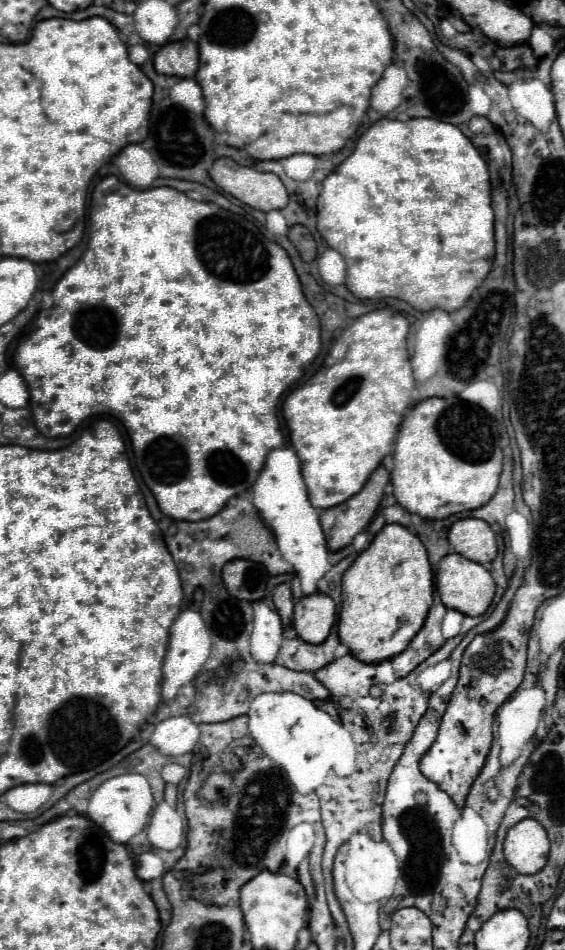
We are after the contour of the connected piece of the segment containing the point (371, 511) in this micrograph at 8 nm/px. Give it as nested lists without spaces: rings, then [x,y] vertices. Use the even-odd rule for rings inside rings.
[[[378,466],[358,494],[354,494],[348,502],[342,502],[340,506],[334,506],[332,510],[324,510],[320,514],[320,524],[332,550],[340,550],[352,544],[354,536],[370,524],[384,496],[388,478],[388,470],[384,466]]]

